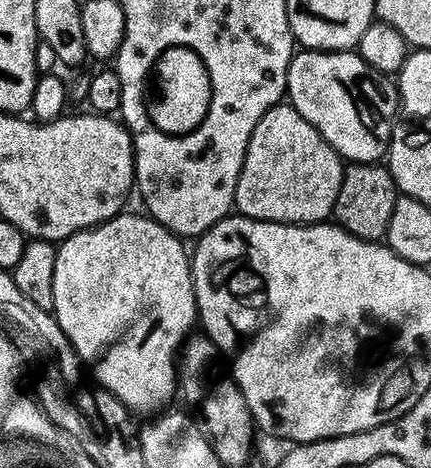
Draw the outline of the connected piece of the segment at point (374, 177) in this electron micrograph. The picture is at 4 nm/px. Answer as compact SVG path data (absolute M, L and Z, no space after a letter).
M372 162L350 163L343 168L340 191L336 191L333 220L345 233L362 241L381 242L388 231L388 222L399 199L398 185L385 164Z

